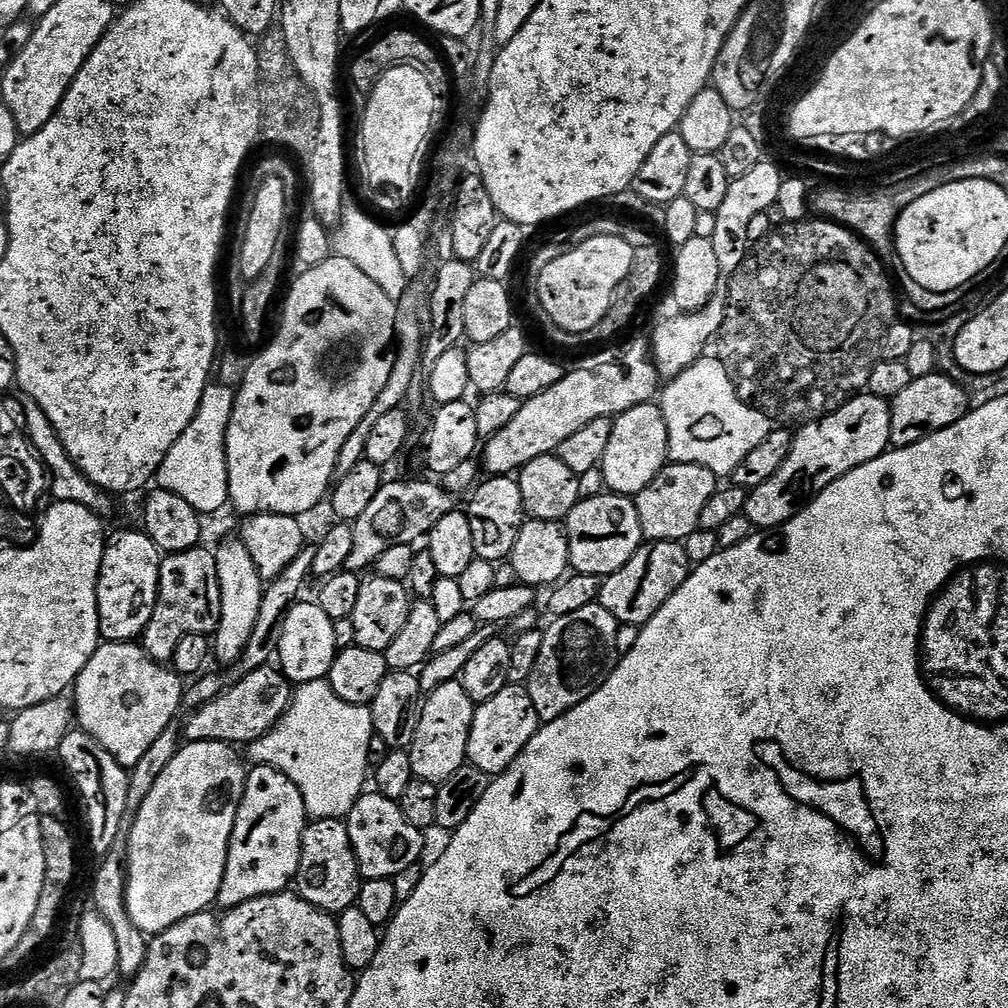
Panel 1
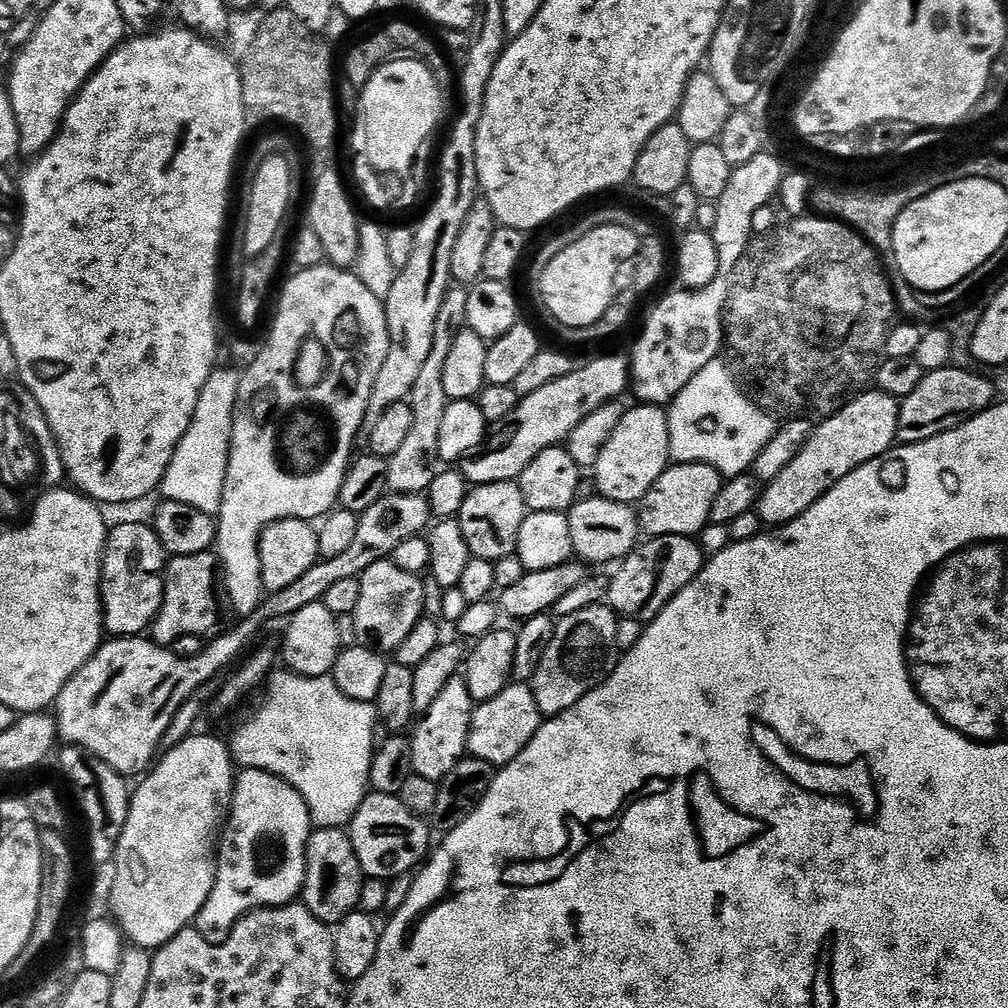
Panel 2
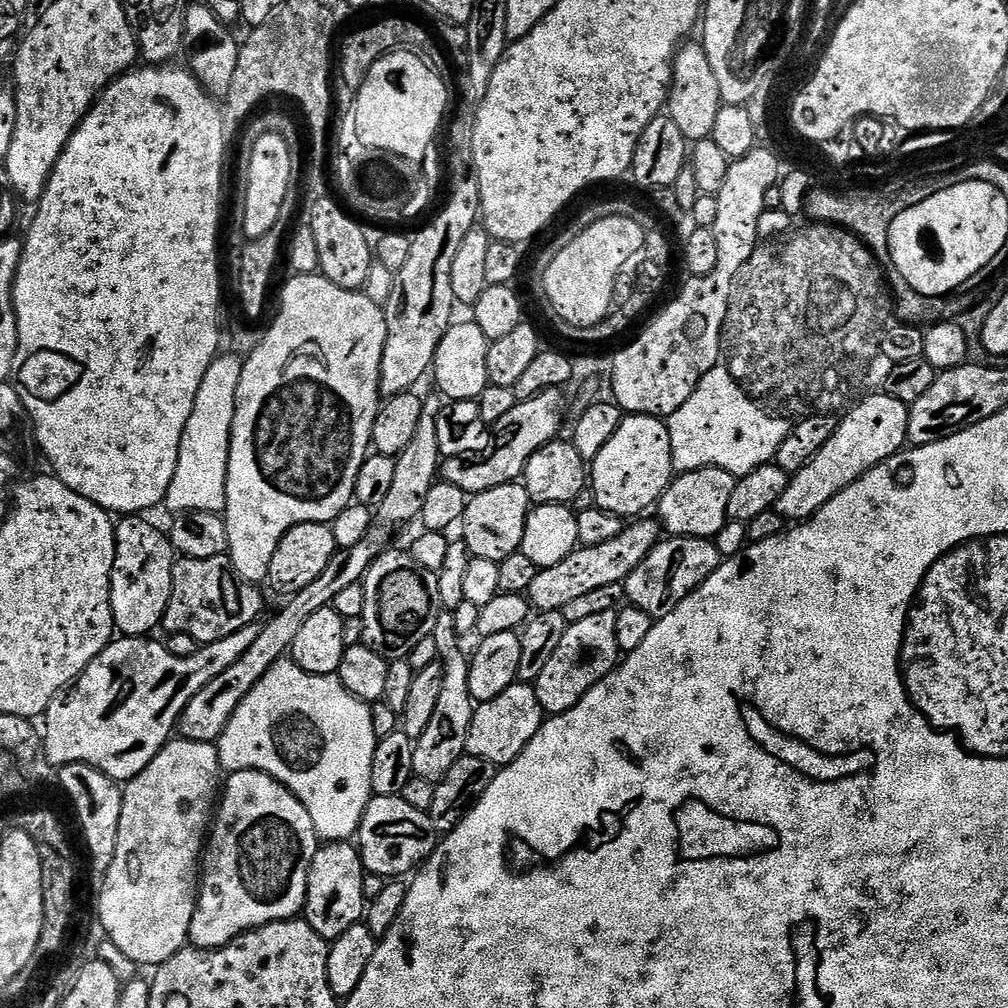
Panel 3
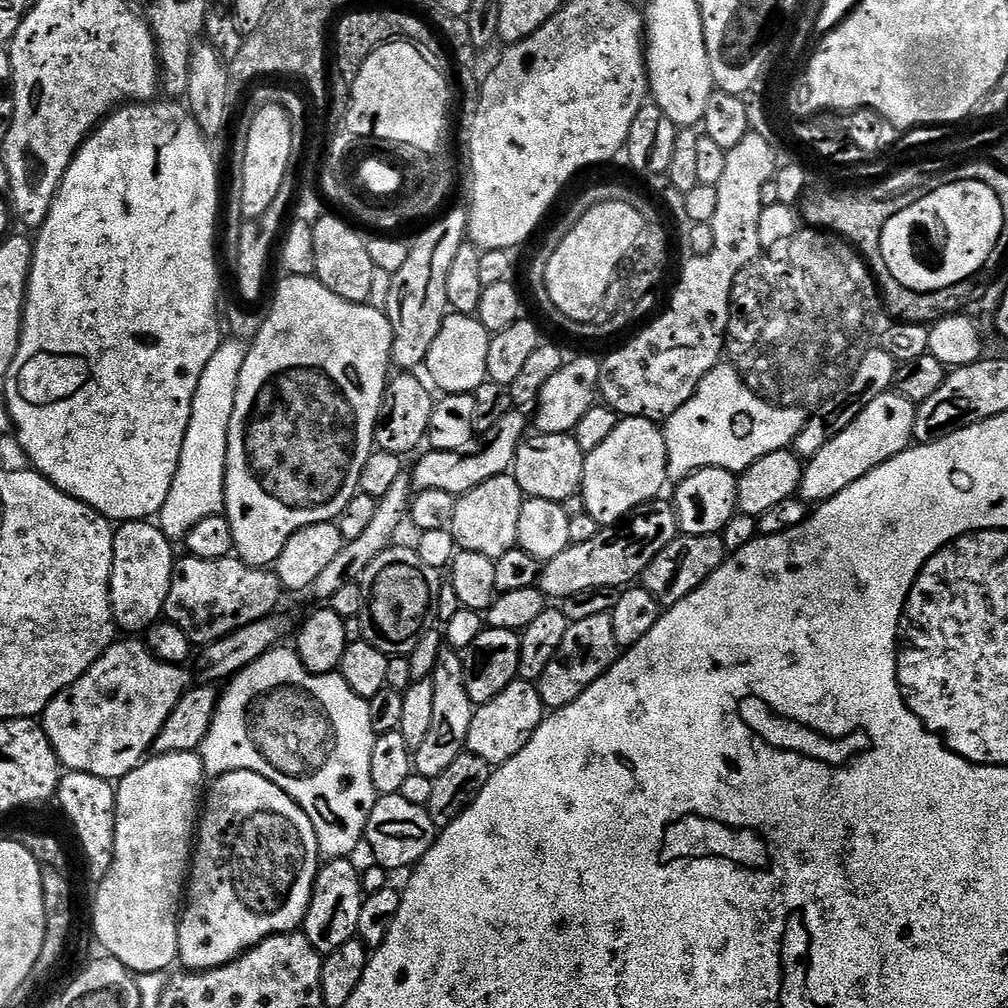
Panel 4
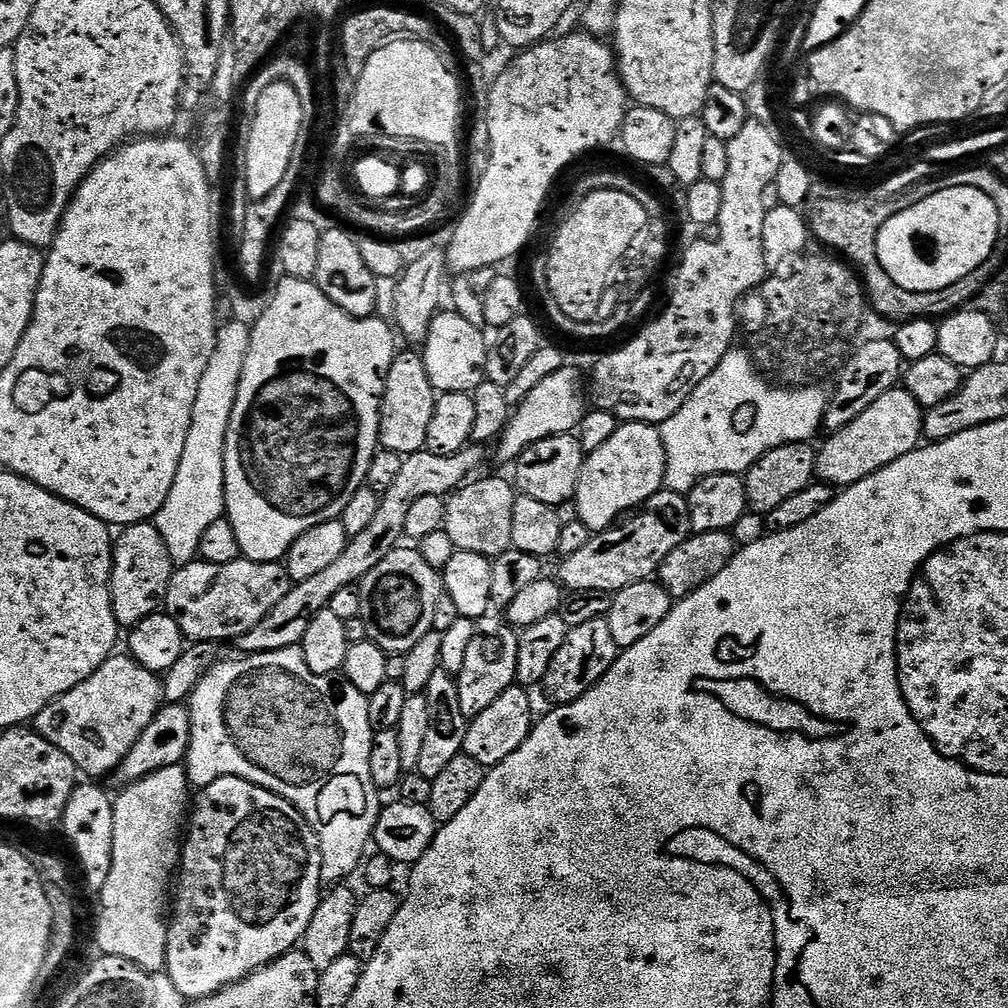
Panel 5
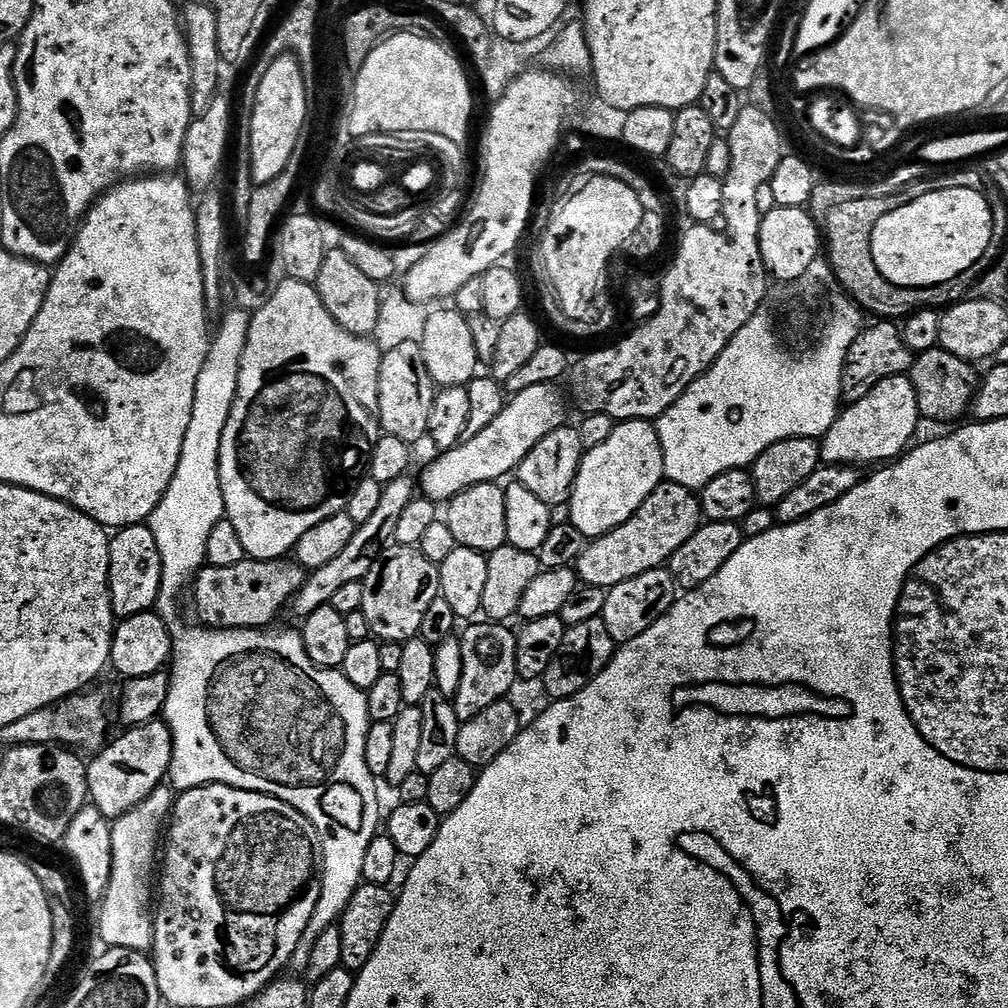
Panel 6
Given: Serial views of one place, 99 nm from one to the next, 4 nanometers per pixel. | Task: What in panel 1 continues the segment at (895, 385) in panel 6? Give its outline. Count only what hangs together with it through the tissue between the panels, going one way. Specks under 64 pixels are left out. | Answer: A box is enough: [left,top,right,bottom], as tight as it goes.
[743,394,892,530]

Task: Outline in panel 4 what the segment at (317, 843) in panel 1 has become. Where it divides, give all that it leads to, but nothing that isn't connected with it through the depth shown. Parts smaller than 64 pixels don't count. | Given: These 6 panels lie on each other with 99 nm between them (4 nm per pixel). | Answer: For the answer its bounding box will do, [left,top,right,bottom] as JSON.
[302,858,365,954]

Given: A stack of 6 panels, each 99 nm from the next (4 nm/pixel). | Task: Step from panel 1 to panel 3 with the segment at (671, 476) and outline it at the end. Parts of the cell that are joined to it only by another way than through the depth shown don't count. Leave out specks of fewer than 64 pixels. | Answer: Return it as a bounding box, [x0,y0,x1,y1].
[658,468,737,540]

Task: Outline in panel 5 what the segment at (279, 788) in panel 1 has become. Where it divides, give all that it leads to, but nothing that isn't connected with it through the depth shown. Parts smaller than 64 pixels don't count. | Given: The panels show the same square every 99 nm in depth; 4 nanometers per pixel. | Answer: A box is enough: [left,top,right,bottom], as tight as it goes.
[164,776,322,1001]

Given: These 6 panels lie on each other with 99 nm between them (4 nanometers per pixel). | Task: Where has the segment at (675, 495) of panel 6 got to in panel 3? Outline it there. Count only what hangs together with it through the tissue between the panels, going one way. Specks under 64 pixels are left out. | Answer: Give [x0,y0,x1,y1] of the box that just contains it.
[526,518,662,612]

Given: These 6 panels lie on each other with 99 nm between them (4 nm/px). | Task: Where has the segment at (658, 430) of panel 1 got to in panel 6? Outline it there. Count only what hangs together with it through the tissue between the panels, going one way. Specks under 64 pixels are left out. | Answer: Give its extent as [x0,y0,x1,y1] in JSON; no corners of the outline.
[570,420,664,538]

